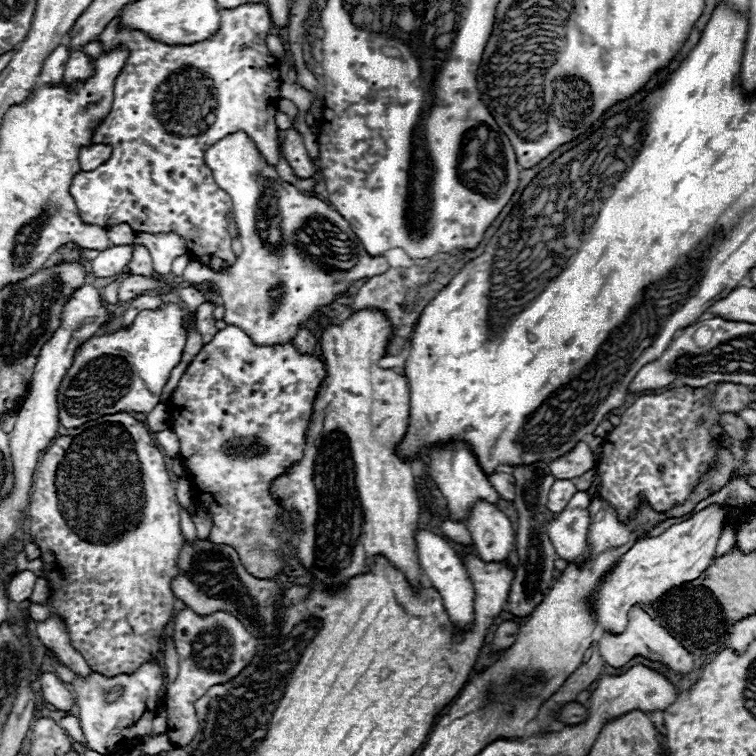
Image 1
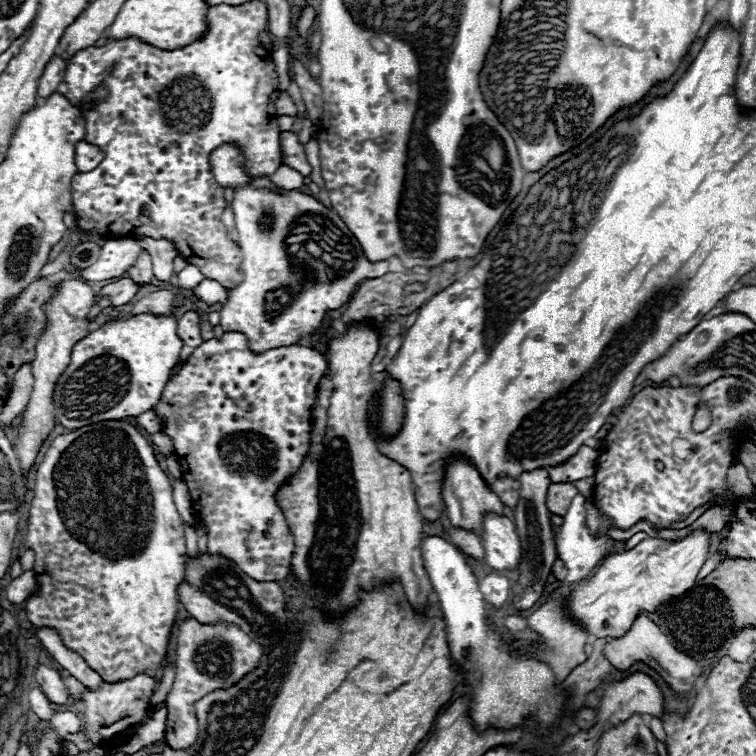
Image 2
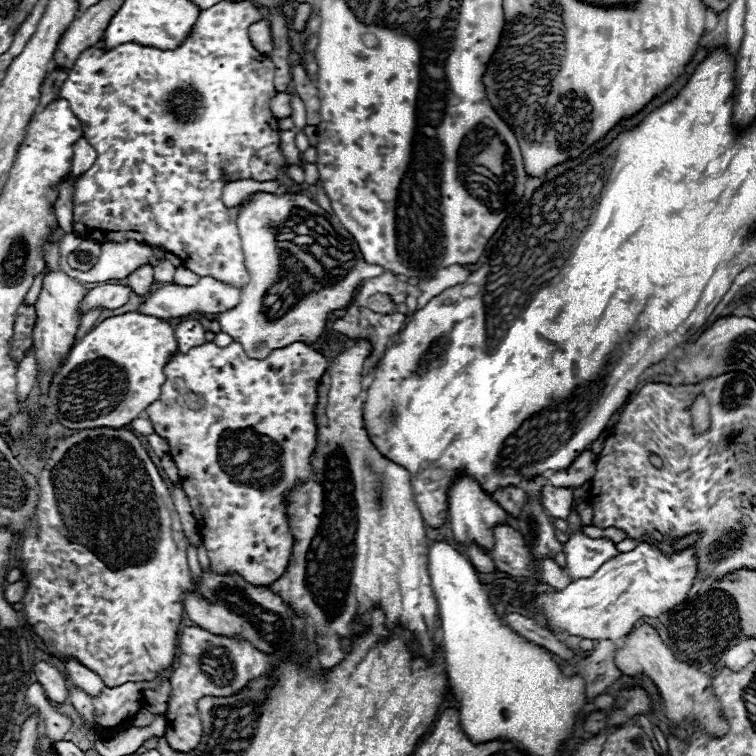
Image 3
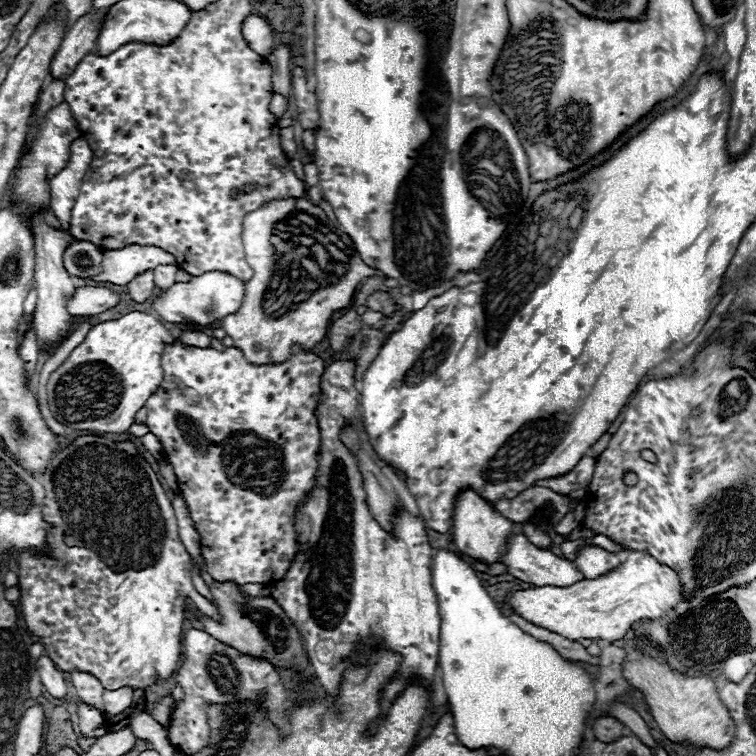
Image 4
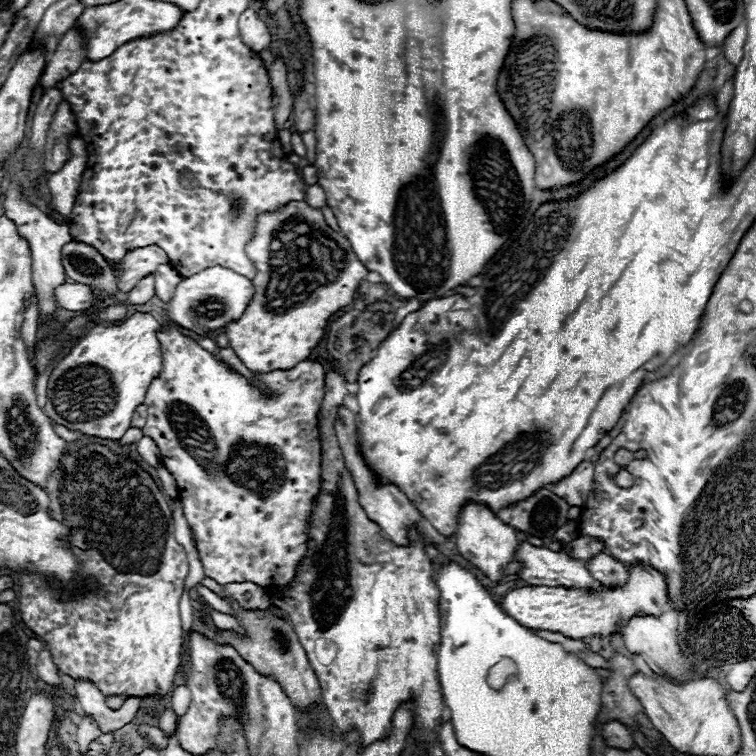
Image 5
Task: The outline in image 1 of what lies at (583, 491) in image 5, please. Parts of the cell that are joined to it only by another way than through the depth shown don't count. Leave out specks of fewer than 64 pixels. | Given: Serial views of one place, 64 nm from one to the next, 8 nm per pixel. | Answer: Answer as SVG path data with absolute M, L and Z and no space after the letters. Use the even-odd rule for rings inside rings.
M578 442L568 454L550 462L550 472L556 480L572 480L596 466L596 458L588 444Z

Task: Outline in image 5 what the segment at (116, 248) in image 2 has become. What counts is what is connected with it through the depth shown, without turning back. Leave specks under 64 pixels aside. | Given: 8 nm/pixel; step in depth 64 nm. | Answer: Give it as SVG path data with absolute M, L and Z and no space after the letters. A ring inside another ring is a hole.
M146 246L128 252L118 264L108 262L108 266L116 278L118 288L122 292L130 292L140 278L154 274L160 264L168 264L168 262L170 258L164 254L164 250L160 250L158 246Z

